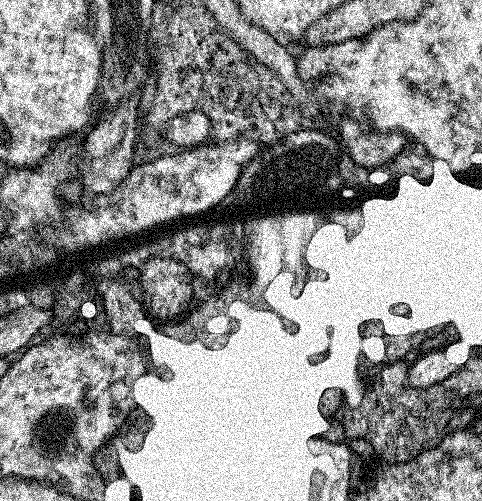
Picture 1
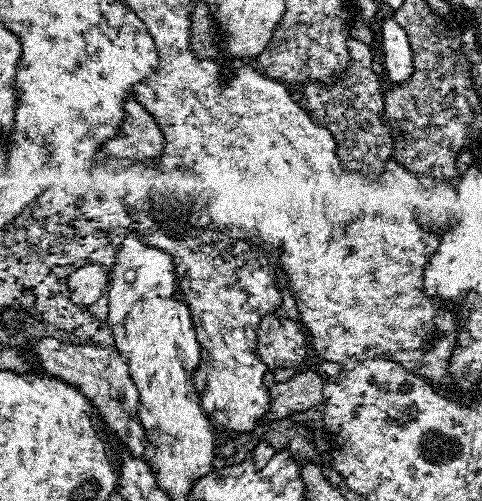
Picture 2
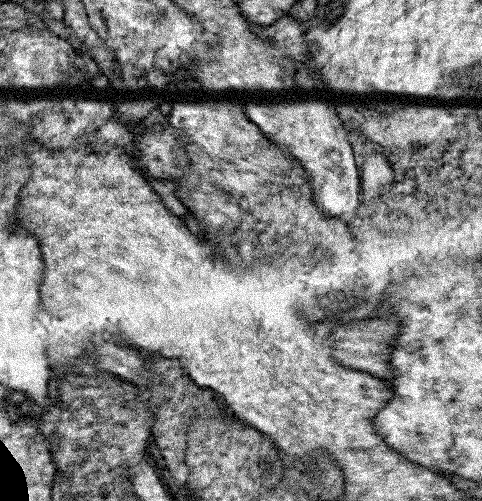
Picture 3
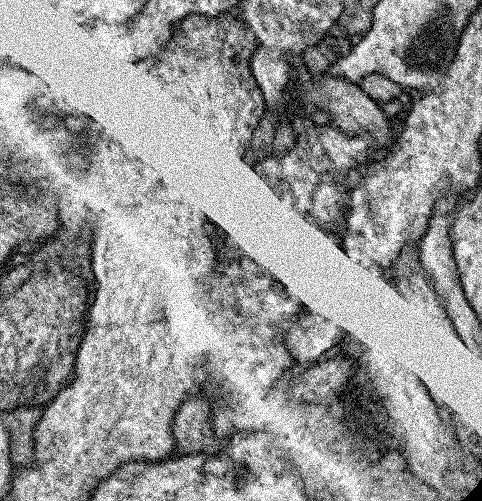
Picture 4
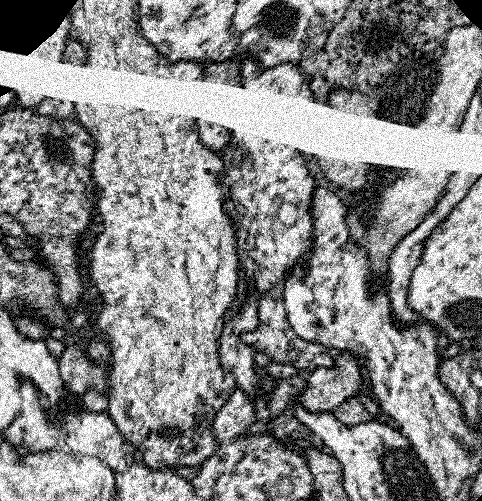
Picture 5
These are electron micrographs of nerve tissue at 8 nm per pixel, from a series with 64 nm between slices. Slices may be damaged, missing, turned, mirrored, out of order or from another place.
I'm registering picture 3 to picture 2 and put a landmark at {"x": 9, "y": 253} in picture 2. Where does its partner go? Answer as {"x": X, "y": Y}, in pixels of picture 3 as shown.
{"x": 447, "y": 184}

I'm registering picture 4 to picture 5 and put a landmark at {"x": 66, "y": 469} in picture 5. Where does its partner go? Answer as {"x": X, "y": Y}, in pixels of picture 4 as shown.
{"x": 88, "y": 8}

